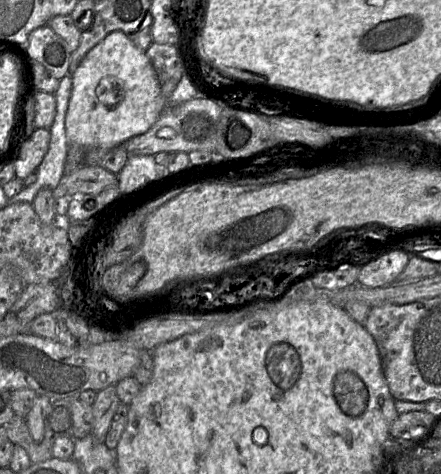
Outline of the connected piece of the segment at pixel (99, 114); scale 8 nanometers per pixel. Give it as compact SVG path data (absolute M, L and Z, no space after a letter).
M113 31L109 33L101 42L94 46L85 55L78 68L72 75L72 91L65 119L66 137L68 142L68 165L70 167L80 167L84 165L85 154L89 151L109 151L116 146L122 145L133 137L146 133L156 123L167 106L168 99L162 94L157 74L146 54L146 51L142 51L140 48L138 48L122 31Z

